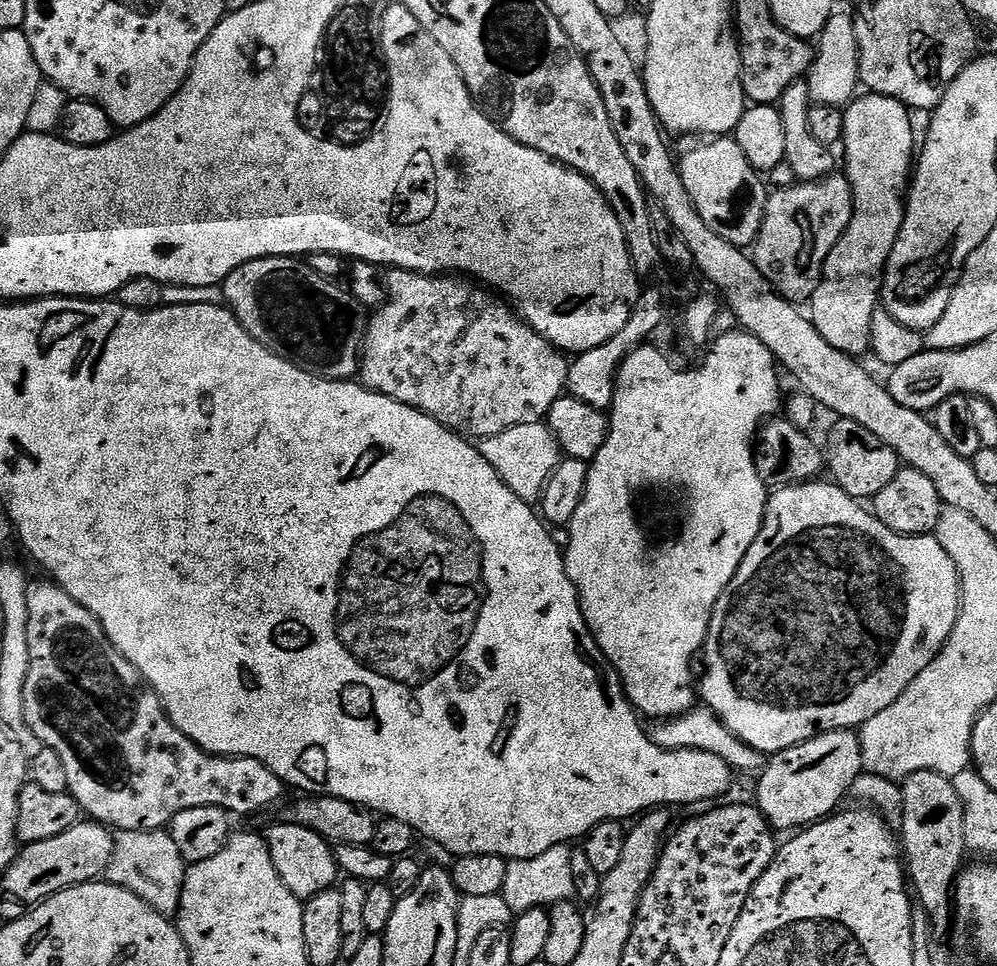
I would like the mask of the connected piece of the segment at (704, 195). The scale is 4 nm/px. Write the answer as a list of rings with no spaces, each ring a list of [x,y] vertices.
[[[712,138],[700,142],[683,157],[679,157],[682,186],[694,202],[702,222],[735,248],[747,249],[756,243],[756,236],[764,221],[764,211],[770,195],[761,173],[746,162],[742,146],[734,138]]]

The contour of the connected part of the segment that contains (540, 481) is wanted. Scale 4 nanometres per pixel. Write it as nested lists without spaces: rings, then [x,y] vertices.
[[[544,422],[510,426],[510,430],[502,430],[502,434],[494,434],[490,438],[479,441],[478,447],[486,462],[494,466],[501,482],[510,486],[510,490],[514,490],[518,498],[531,505],[539,501],[546,482],[552,477],[562,459],[560,443]]]

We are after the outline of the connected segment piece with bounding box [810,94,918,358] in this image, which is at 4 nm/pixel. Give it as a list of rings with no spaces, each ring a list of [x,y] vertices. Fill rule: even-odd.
[[[860,94],[843,109],[843,113],[842,168],[852,187],[852,217],[850,226],[846,226],[842,238],[838,238],[834,250],[830,250],[826,258],[818,290],[814,290],[810,301],[810,319],[812,325],[826,338],[826,342],[834,346],[834,350],[842,350],[847,356],[860,358],[863,357],[863,352],[869,351],[872,343],[872,319],[882,300],[884,271],[894,250],[894,242],[898,242],[898,234],[902,230],[906,193],[914,172],[914,153],[918,148],[918,136],[916,140],[915,134],[912,133],[913,113],[894,97]]]

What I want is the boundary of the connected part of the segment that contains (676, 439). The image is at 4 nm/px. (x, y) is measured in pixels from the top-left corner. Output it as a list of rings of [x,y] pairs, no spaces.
[[[743,330],[735,331],[728,332],[725,336],[717,335],[711,341],[707,349],[709,352],[705,354],[700,368],[692,368],[689,372],[679,372],[672,368],[671,362],[658,349],[652,348],[653,346],[635,348],[620,363],[610,409],[608,437],[606,442],[602,442],[602,450],[598,450],[596,457],[589,463],[584,497],[571,524],[566,528],[568,548],[566,544],[564,571],[568,573],[570,582],[574,582],[580,599],[580,609],[588,623],[588,631],[596,639],[596,645],[600,647],[602,654],[612,663],[612,669],[620,676],[620,685],[623,686],[624,694],[633,709],[641,717],[649,716],[652,722],[663,722],[673,716],[680,716],[683,712],[691,712],[697,703],[698,692],[694,687],[694,676],[692,680],[692,656],[701,655],[714,606],[718,598],[722,598],[722,590],[730,586],[730,578],[738,574],[738,566],[742,558],[746,558],[746,550],[750,550],[754,538],[758,538],[764,521],[764,511],[768,509],[770,492],[769,489],[764,489],[767,488],[766,482],[756,469],[754,441],[761,424],[773,419],[779,413],[776,412],[779,408],[781,411],[781,373],[770,350],[766,350],[766,346],[758,342],[758,338]]]

